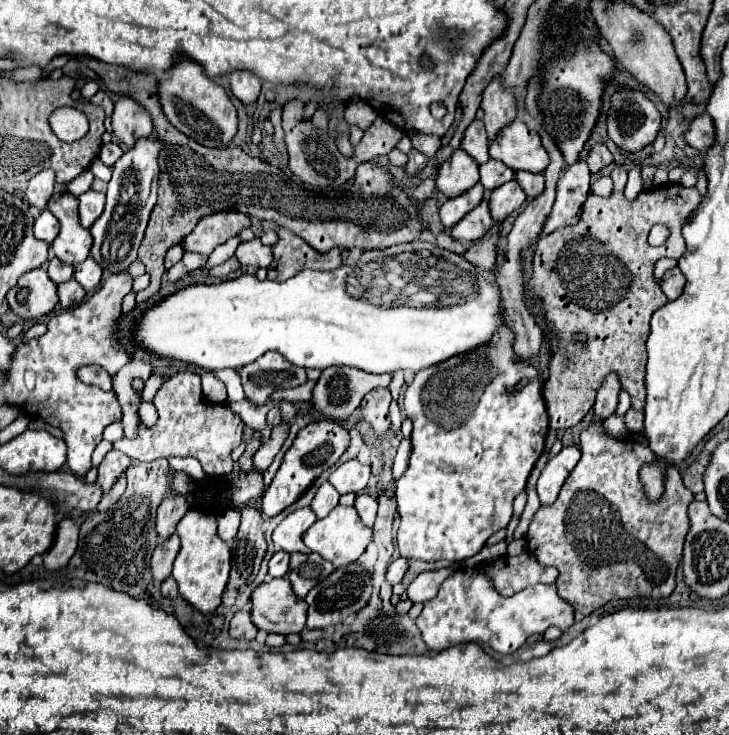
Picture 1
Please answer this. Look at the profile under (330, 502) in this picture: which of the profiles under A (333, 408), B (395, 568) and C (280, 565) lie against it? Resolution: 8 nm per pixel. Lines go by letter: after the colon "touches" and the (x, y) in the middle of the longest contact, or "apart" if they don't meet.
A: apart
B: apart
C: apart

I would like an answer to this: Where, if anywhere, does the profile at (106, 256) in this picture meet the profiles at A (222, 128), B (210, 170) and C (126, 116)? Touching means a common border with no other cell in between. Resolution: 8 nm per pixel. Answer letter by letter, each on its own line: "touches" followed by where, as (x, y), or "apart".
A: apart
B: touches (157, 193)
C: touches (137, 140)

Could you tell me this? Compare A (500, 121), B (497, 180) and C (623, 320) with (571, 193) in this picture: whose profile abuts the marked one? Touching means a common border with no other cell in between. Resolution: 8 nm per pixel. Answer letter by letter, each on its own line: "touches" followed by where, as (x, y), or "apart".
A: apart
B: apart
C: touches (571, 224)

